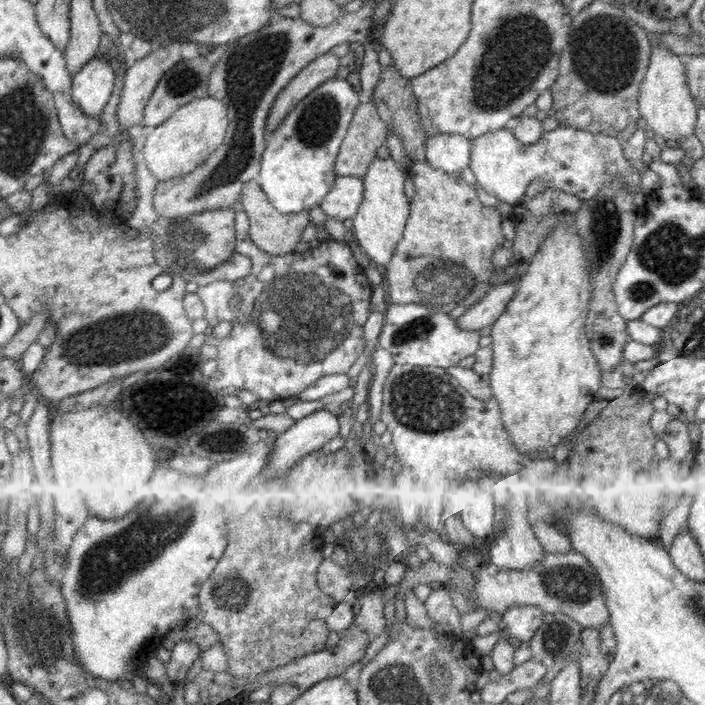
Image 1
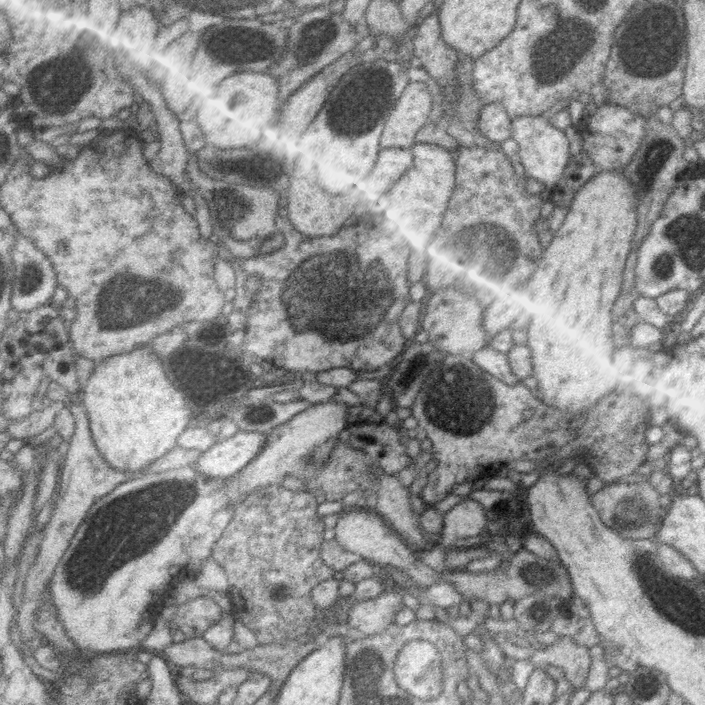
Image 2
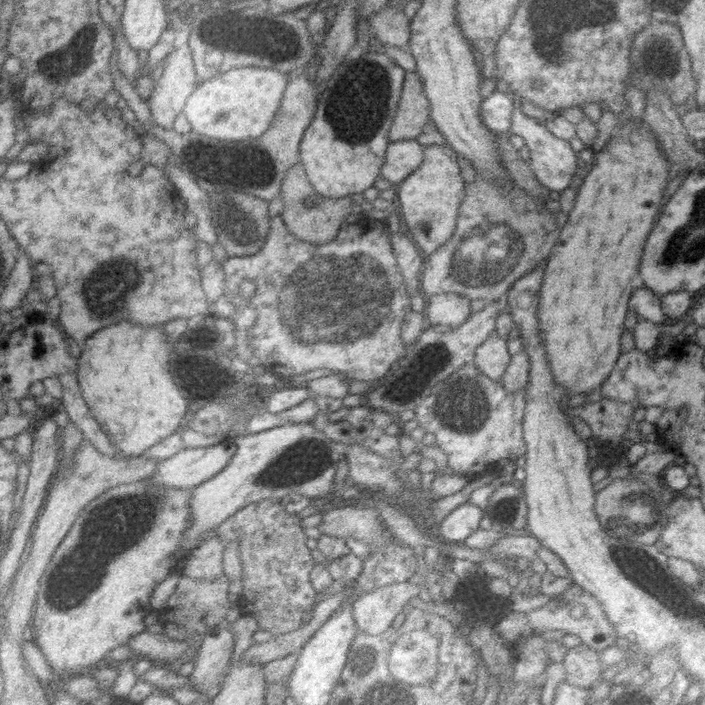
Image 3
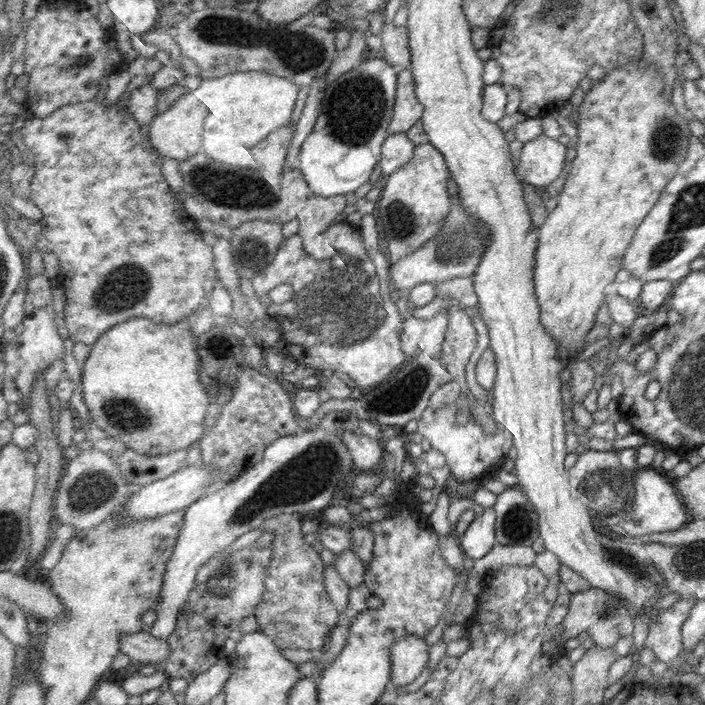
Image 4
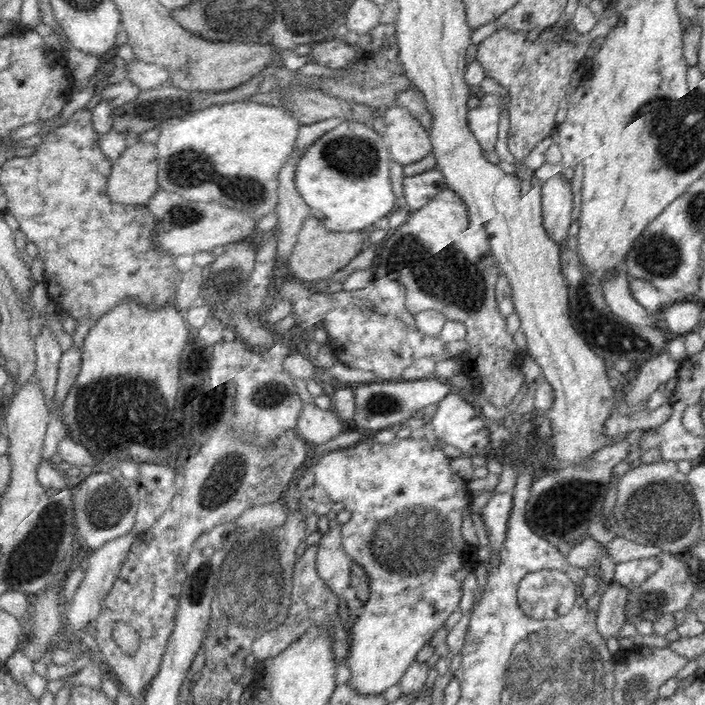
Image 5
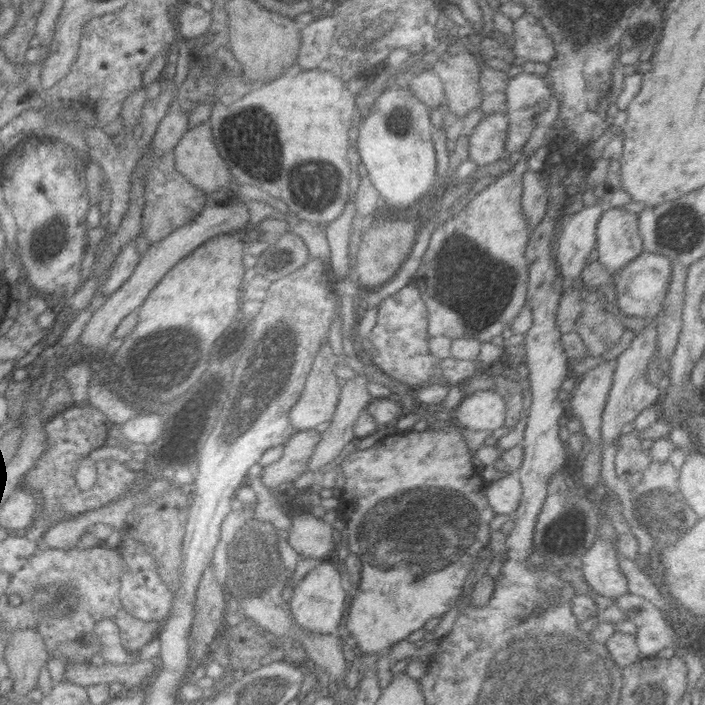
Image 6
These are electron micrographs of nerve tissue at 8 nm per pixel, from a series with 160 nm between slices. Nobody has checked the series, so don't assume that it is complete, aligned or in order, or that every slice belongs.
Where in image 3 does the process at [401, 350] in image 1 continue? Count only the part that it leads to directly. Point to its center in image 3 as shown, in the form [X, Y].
[450, 310]

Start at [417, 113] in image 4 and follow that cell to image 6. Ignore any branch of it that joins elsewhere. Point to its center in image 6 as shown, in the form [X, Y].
[458, 70]

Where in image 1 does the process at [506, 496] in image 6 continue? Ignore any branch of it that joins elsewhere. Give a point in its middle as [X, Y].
[477, 511]

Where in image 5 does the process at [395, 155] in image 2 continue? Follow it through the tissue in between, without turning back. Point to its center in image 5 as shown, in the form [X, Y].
[419, 190]

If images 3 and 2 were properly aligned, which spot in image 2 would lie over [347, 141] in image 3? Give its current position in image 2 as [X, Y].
[344, 144]

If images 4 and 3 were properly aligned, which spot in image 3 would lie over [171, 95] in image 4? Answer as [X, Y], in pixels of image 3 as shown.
[156, 74]

